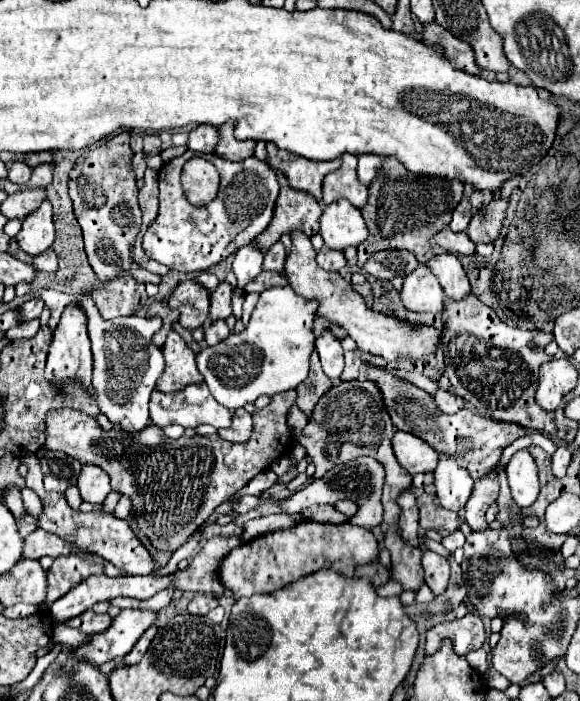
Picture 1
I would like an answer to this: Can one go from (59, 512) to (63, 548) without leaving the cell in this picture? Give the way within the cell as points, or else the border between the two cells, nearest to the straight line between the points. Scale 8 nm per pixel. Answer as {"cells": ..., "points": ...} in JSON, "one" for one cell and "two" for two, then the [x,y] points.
{"cells":"two","points":[[38,528],[55,533],[70,545],[87,549],[107,559],[112,565],[123,571],[125,575]]}

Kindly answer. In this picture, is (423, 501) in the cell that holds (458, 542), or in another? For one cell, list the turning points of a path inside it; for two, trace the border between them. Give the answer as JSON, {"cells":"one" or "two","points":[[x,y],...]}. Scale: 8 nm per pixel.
{"cells":"two","points":[[443,538],[450,536],[450,534],[454,533],[456,530],[459,529]]}

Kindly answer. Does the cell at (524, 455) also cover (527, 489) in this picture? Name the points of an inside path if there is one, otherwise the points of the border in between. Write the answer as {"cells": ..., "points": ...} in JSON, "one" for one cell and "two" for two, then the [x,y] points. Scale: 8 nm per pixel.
{"cells":"one","points":[[525,472]]}

